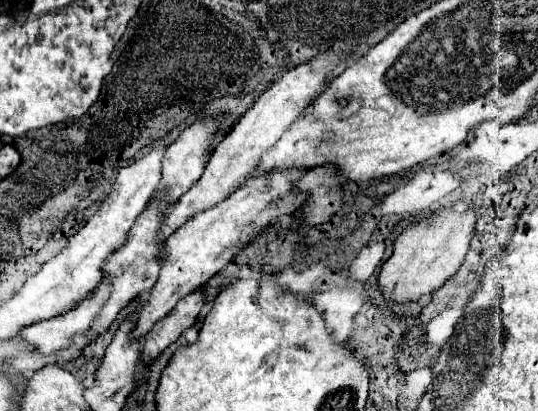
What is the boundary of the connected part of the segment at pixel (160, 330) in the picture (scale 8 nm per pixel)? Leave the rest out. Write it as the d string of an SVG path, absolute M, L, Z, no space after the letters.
M195 290L189 296L183 296L177 302L177 306L151 328L141 348L143 362L155 360L169 344L173 344L189 326L197 322L197 316L205 304L203 300L205 300L205 294L201 290Z

